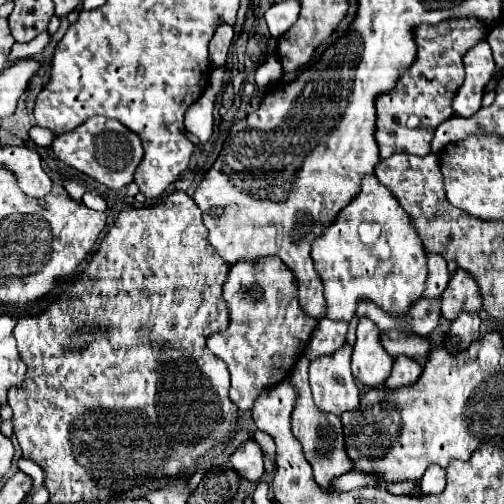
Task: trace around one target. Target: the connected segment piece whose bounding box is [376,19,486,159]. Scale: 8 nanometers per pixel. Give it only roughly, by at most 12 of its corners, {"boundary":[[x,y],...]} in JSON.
{"boundary":[[474,19],[416,29],[416,61],[376,99],[380,157],[428,155],[454,115]]}

